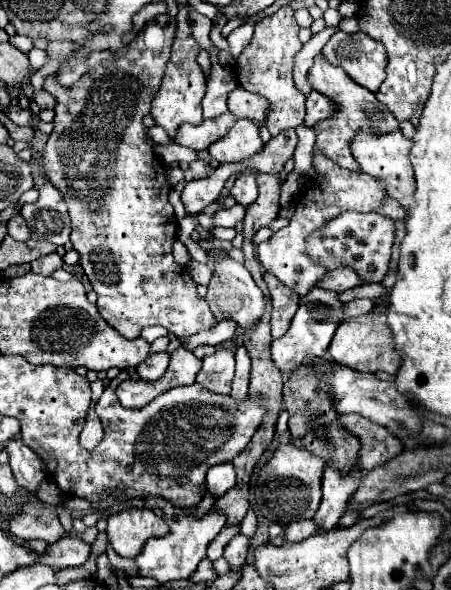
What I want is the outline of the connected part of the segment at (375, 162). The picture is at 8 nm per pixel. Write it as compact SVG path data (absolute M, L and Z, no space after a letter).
M360 130L360 134L356 134L356 138L352 138L352 154L356 158L356 162L360 164L360 168L376 178L380 178L386 186L386 192L390 198L396 198L404 210L408 210L414 202L414 172L412 172L412 164L408 160L410 148L412 148L412 140L404 138L400 130L394 130L392 134L364 134L364 130Z

